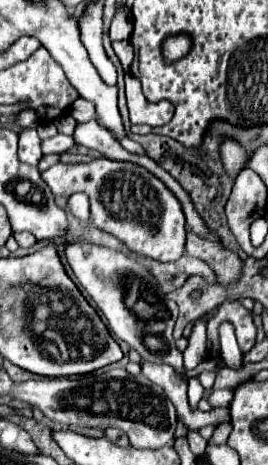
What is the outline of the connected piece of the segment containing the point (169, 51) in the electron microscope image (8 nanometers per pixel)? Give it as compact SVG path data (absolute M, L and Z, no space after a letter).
M176 35L166 39L166 43L162 45L166 61L174 61L180 59L182 55L186 55L186 51L190 51L190 37L188 35Z

